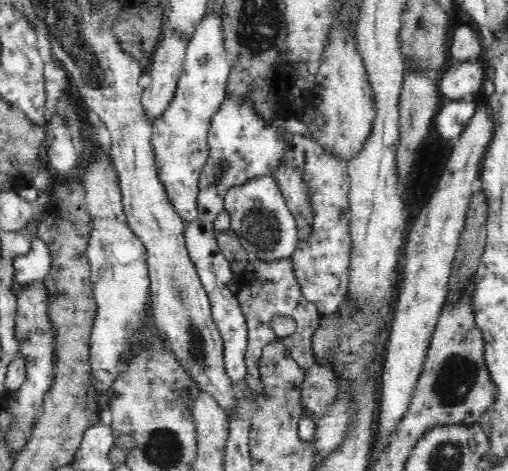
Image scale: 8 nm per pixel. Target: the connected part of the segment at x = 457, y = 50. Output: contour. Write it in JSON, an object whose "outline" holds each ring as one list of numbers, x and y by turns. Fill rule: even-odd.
{"outline":[[468,25,456,28,449,40,450,63,457,64,467,60,481,59,484,52,481,40,481,36,477,35]]}

